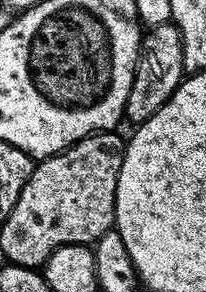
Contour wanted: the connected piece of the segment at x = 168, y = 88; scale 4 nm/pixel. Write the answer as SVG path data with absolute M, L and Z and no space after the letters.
M171 22L151 25L140 38L140 53L136 59L130 98L126 98L124 120L132 123L132 126L145 124L172 97L185 75L179 28Z

